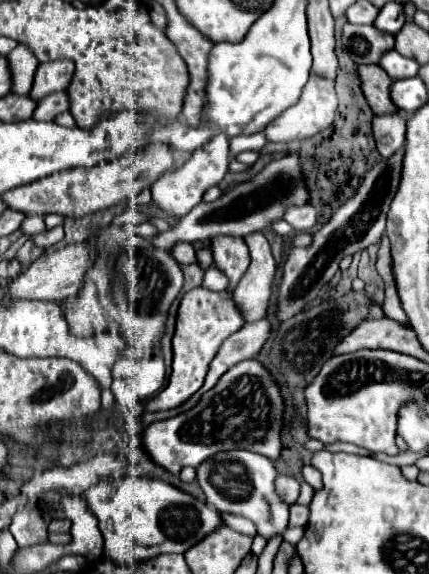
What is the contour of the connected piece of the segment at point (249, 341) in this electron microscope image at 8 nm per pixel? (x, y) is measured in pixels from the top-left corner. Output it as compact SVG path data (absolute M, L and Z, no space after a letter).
M259 319L253 323L245 323L235 335L225 339L225 343L221 345L221 349L217 351L209 365L203 387L195 395L201 397L205 391L209 391L219 381L219 377L235 363L255 357L261 351L263 343L269 339L269 335L271 335L269 319Z

